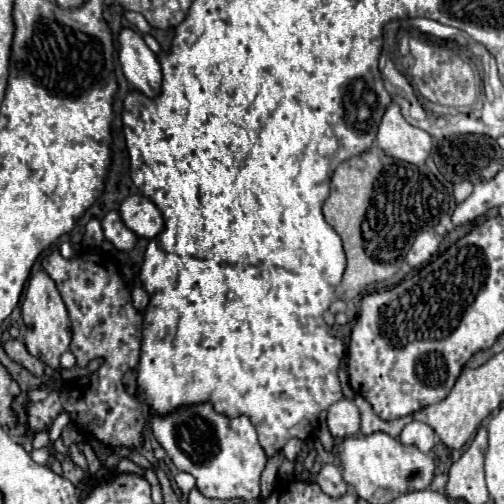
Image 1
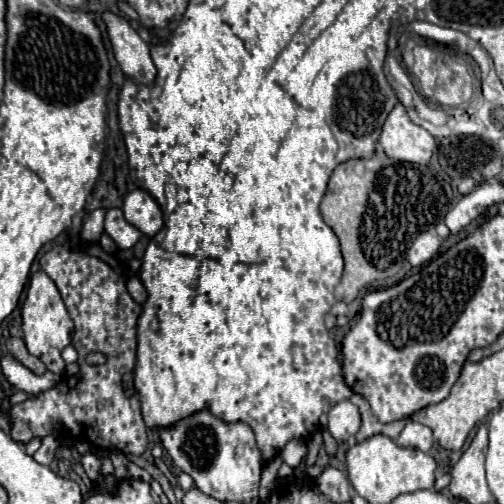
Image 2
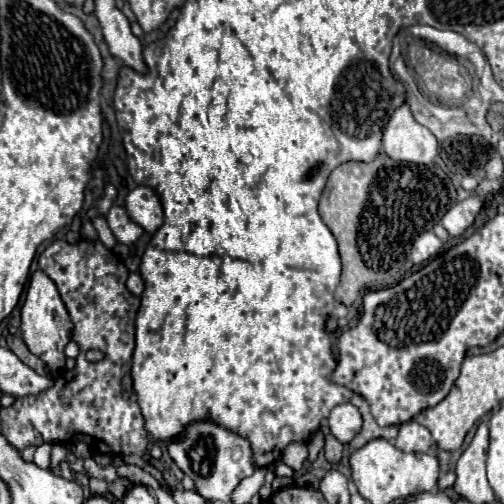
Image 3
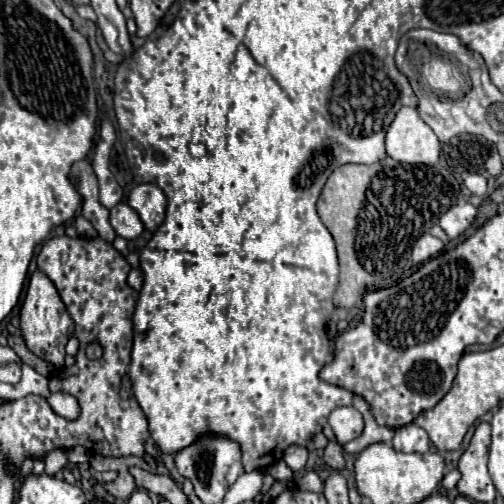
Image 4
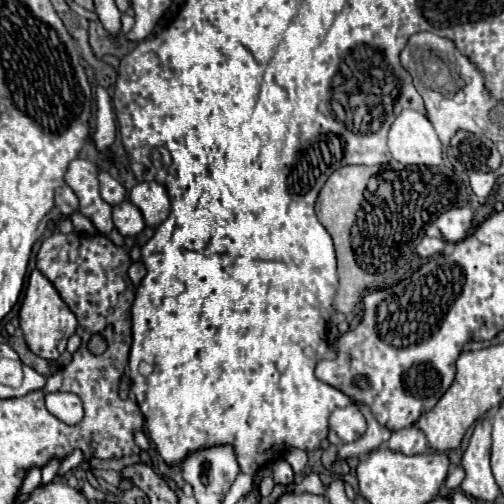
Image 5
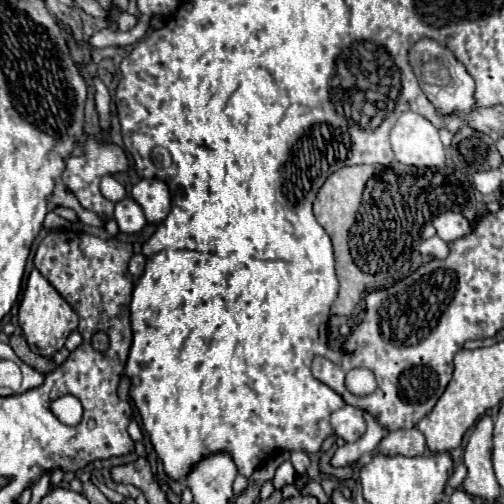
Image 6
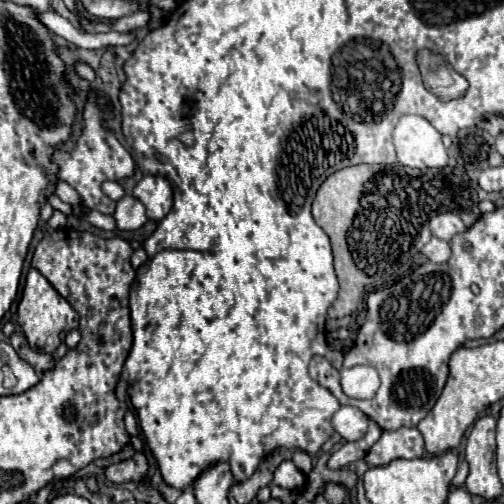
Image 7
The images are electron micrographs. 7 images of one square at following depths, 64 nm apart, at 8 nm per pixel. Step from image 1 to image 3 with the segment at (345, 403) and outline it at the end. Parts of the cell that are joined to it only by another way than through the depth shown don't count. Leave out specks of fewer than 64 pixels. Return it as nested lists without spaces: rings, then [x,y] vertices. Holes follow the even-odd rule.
[[[350,402],[338,404],[330,412],[328,422],[330,422],[332,436],[338,438],[342,444],[348,444],[358,434],[358,430],[362,428],[362,416],[360,416],[358,408],[352,406]]]

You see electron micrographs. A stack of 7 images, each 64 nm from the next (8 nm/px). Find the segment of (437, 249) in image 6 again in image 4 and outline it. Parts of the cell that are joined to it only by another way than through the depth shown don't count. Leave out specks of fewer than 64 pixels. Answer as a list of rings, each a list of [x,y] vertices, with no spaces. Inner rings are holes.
[[[425,232],[422,236],[419,236],[413,244],[412,260],[414,260],[416,264],[422,264],[422,262],[434,258],[434,256],[442,250],[442,246],[444,246],[444,244],[442,244],[436,236]]]

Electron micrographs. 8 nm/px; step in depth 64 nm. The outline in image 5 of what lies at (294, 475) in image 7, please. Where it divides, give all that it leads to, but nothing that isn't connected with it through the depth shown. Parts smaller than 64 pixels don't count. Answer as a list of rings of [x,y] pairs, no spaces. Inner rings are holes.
[[[278,460],[272,466],[272,478],[276,484],[290,484],[294,480],[294,472],[286,460]]]

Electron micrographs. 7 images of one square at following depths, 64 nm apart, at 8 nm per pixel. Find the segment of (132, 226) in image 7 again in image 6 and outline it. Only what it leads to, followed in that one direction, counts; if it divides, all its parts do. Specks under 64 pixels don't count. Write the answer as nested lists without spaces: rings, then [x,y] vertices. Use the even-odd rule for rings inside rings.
[[[124,198],[124,200],[120,200],[116,204],[116,208],[114,208],[114,220],[118,222],[118,228],[124,234],[136,234],[146,224],[142,208],[132,198]]]

